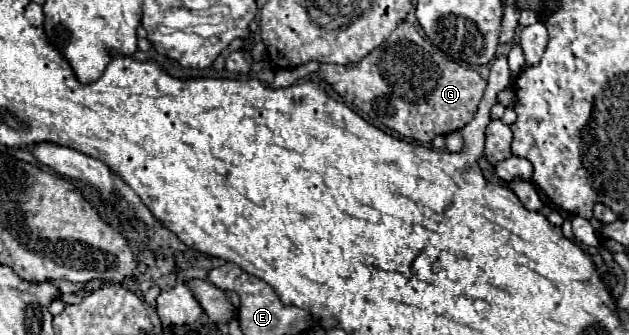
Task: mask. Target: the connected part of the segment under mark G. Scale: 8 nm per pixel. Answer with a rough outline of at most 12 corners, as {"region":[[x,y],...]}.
{"region":[[408,22],[358,64],[320,64],[344,102],[424,144],[486,90]]}

